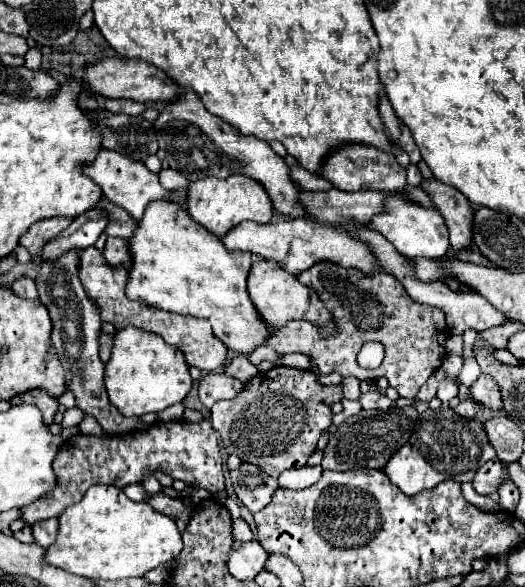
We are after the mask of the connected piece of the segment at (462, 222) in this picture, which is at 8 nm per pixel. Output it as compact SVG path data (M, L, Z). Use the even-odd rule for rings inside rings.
M435 176L427 178L421 182L421 188L427 188L427 194L431 200L435 200L435 208L443 216L447 230L449 230L449 240L451 240L451 250L459 252L467 246L471 246L471 204L469 200L453 186L445 186L441 180Z

